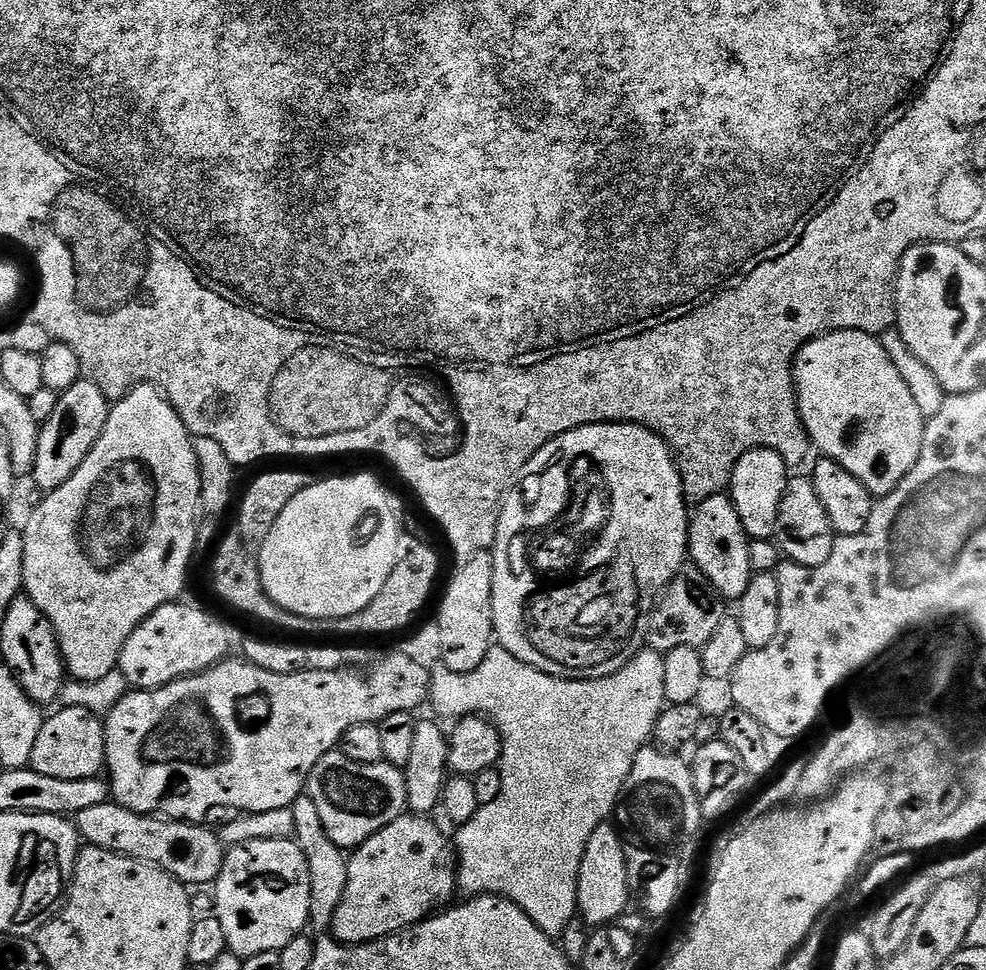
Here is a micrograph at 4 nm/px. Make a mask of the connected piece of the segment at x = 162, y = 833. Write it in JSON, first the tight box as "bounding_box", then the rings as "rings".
{"bounding_box":[74,802,226,886],"rings":[[[115,802],[82,810],[74,817],[74,823],[85,845],[158,866],[185,886],[215,885],[224,865],[226,845],[204,824],[189,824],[159,815],[143,816]]]}

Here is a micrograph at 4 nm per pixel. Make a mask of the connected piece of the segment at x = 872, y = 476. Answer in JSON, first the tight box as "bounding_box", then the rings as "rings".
{"bounding_box":[794,330,926,497],"rings":[[[842,330],[827,332],[816,340],[805,344],[794,365],[796,398],[800,401],[800,417],[808,428],[812,446],[825,460],[836,460],[862,486],[871,490],[873,497],[889,496],[904,481],[906,474],[918,462],[924,445],[926,418],[906,386],[906,378],[898,374],[898,366],[886,354],[879,339],[869,332]]]}

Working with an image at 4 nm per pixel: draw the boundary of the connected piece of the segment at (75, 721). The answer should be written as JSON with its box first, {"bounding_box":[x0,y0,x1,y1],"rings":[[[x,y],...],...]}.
{"bounding_box":[30,706,106,780],"rings":[[[64,706],[60,710],[43,721],[38,738],[35,739],[30,767],[50,778],[81,780],[100,776],[106,768],[103,719],[88,709]]]}

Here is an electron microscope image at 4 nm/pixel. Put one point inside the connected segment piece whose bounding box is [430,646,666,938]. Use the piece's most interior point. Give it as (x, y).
(568, 746)

